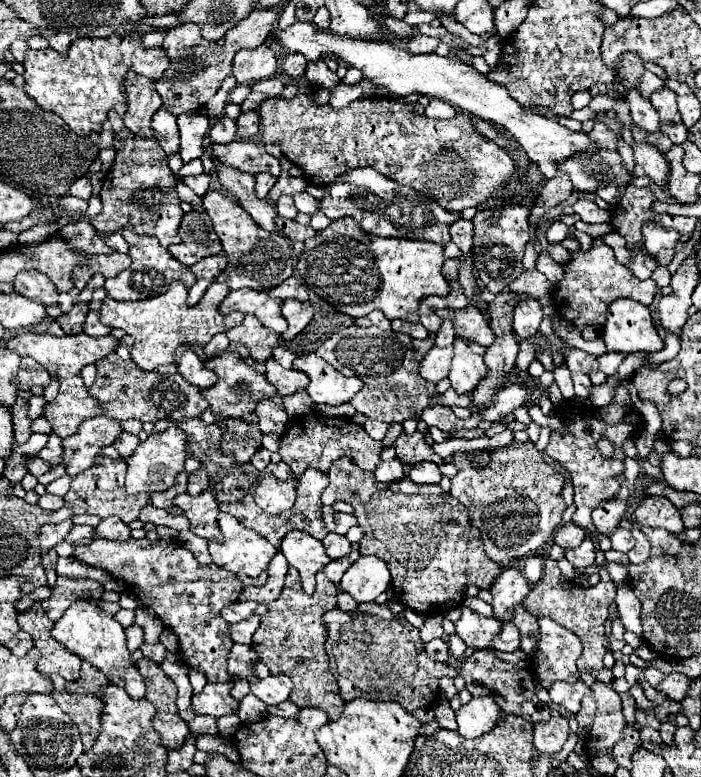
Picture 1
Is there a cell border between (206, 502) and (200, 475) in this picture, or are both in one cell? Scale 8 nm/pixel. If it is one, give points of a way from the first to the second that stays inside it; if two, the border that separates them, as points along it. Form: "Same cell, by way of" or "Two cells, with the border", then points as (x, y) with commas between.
Two cells, with the border (186, 492), (190, 495), (197, 495), (211, 488)

